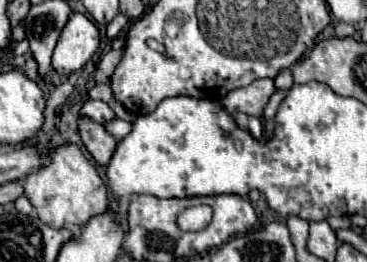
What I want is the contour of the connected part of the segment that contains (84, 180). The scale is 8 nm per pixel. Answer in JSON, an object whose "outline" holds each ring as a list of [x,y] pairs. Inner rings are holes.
{"outline":[[[48,144],[50,150],[50,164],[34,174],[26,176],[26,196],[30,198],[32,206],[38,212],[38,218],[54,226],[56,230],[64,228],[66,224],[84,226],[90,218],[98,214],[106,214],[114,210],[112,196],[108,192],[108,186],[96,172],[96,168],[84,158],[80,148],[76,144]]]}

